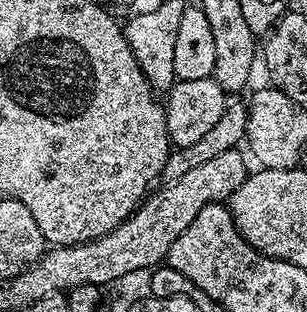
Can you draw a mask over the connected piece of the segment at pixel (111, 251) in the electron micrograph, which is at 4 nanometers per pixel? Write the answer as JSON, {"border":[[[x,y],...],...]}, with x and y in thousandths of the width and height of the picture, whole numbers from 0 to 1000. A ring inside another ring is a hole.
{"border":[[[720,481],[710,494],[635,522],[619,545],[596,548],[528,609],[502,606],[404,708],[349,740],[332,763],[261,776],[254,788],[163,798],[91,881],[98,910],[121,926],[124,946],[160,942],[173,929],[221,936],[270,910],[329,923],[345,913],[342,904],[378,907],[414,885],[414,872],[528,849],[547,830],[557,782],[570,782],[570,769],[596,756],[609,718],[622,718],[622,705],[635,705],[635,692],[648,692],[648,679],[661,679],[661,667],[681,651],[730,651],[765,615],[765,603],[792,590],[805,542],[798,545],[801,497],[788,494],[772,481]]]}

